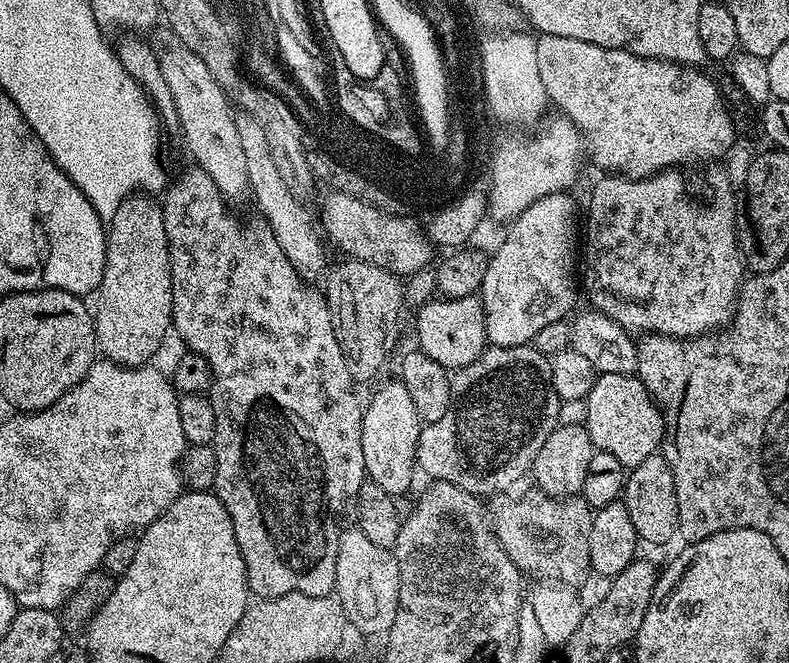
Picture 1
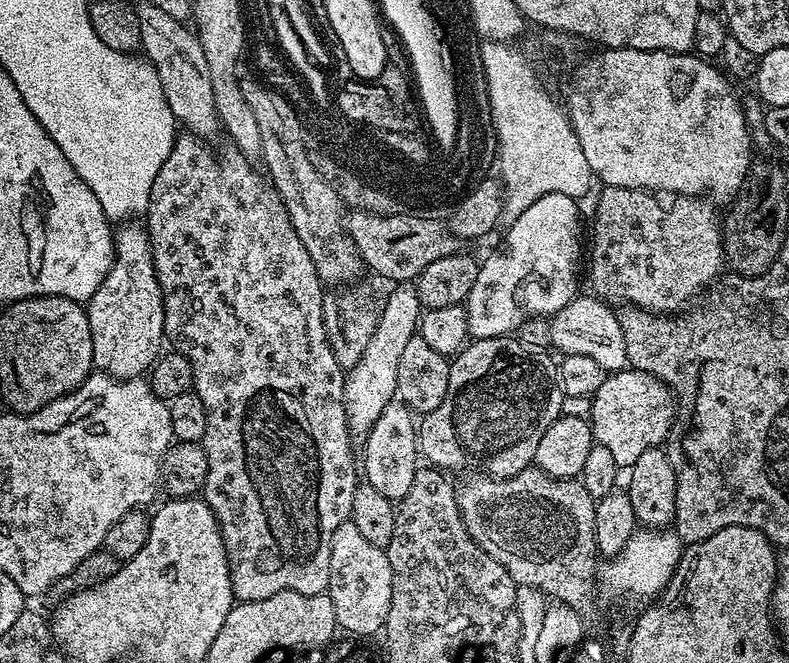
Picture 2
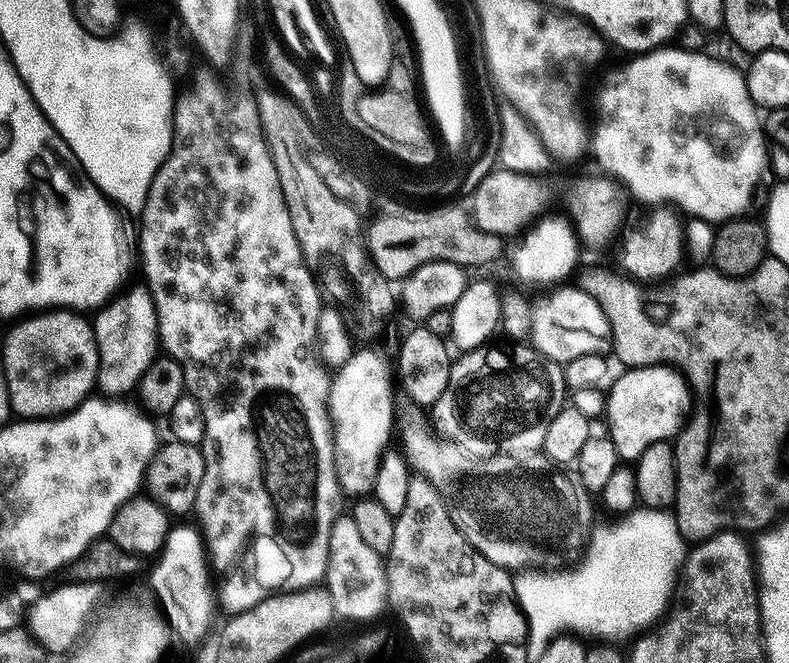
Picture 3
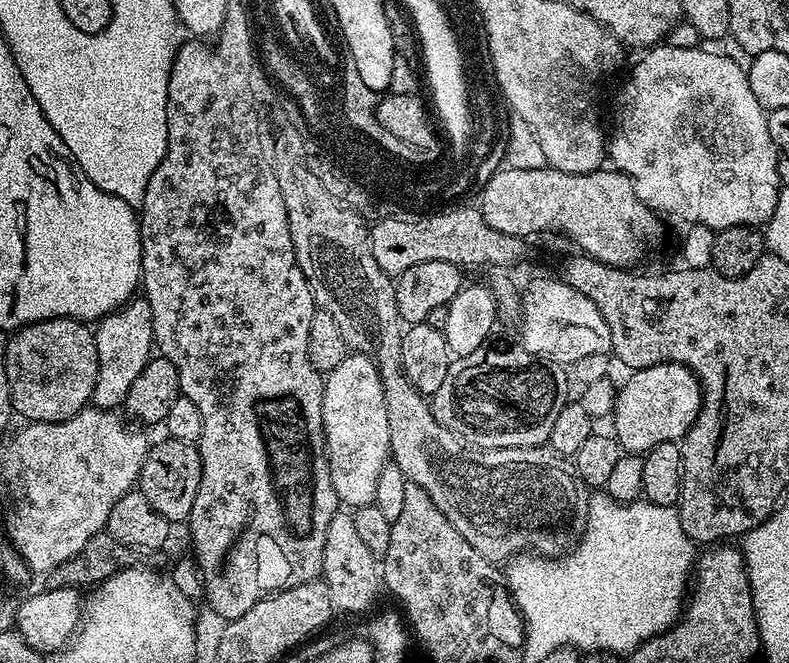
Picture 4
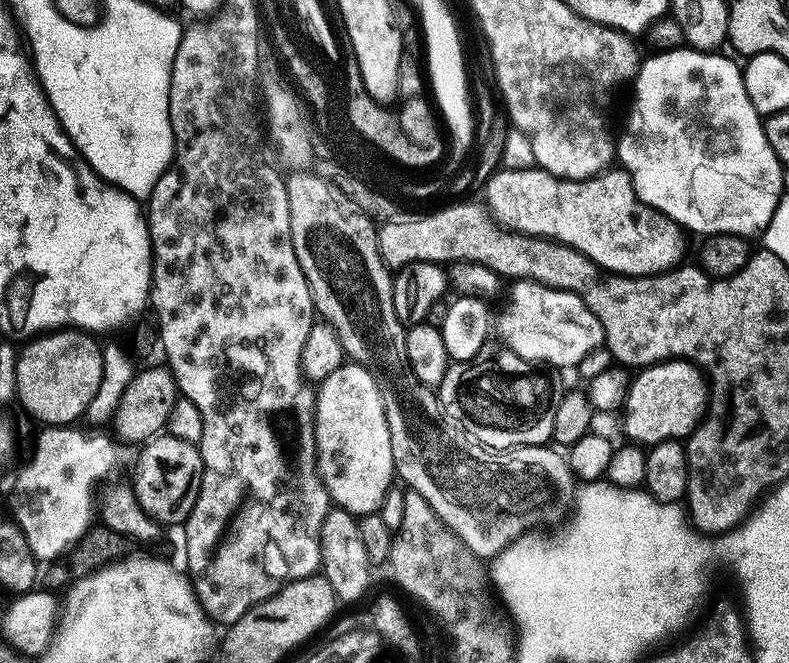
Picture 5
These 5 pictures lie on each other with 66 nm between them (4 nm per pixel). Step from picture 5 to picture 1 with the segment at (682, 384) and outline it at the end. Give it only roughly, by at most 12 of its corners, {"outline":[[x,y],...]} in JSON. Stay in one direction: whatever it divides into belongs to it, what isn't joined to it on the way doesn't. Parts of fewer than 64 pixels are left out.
{"outline":[[597,375],[593,449],[637,468],[666,436],[665,413],[635,375]]}

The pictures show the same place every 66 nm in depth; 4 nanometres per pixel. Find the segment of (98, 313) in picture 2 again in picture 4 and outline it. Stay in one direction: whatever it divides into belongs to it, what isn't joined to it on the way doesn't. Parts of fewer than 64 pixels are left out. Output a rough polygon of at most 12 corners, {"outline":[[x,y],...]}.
{"outline":[[133,298],[95,325],[91,403],[123,405],[154,352],[152,311]]}

